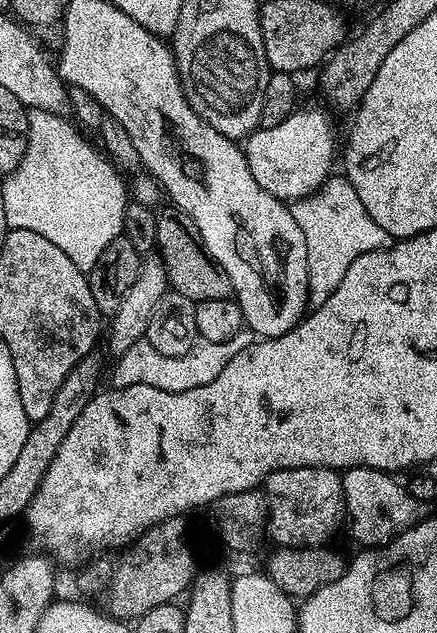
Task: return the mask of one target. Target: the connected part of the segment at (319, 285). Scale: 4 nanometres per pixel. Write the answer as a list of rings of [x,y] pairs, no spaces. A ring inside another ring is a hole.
[[[330,176],[318,187],[316,193],[292,202],[293,218],[307,239],[307,271],[309,272],[309,305],[316,307],[327,303],[327,299],[343,283],[347,267],[355,263],[360,253],[370,253],[376,249],[390,249],[394,238],[363,207],[363,199],[351,187],[348,177]],[[338,176],[338,177],[337,177]]]

